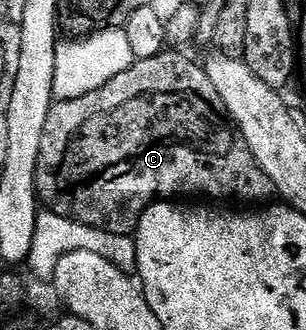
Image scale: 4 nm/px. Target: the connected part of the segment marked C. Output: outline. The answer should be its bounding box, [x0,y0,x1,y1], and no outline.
[37,49,277,236]

